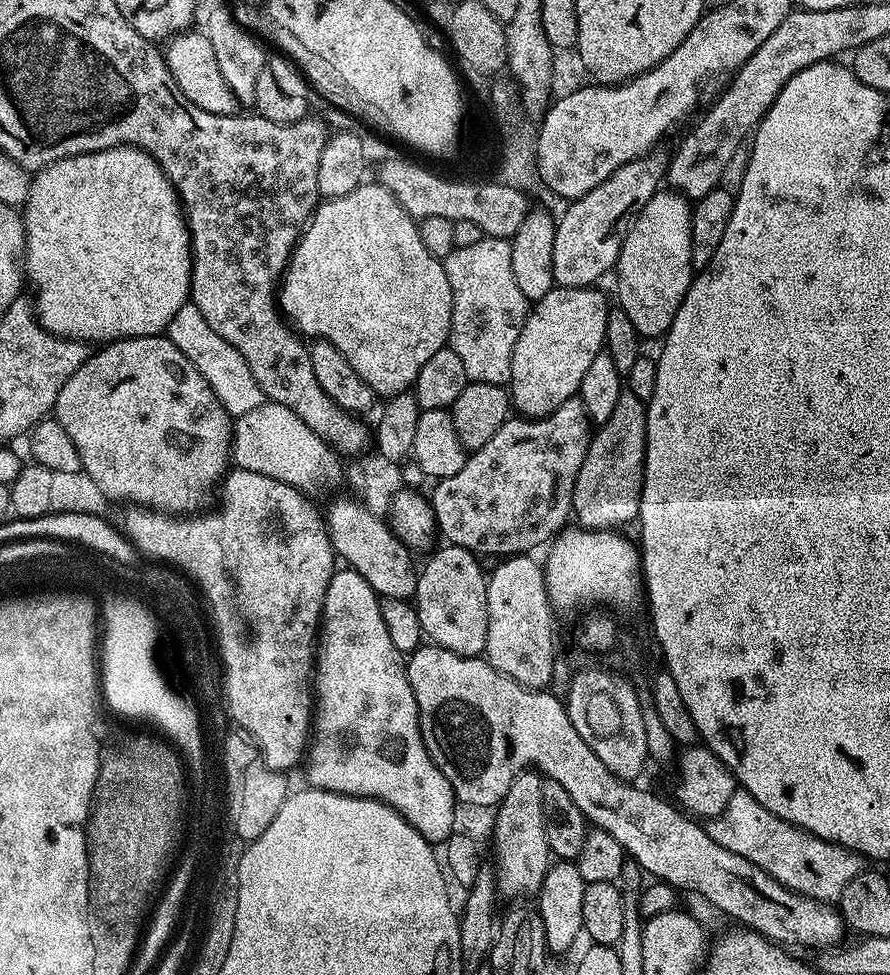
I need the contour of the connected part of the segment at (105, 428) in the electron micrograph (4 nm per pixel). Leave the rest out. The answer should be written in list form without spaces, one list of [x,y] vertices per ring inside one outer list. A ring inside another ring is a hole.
[[[167,335],[128,336],[125,340],[113,340],[97,348],[100,349],[97,352],[95,349],[89,355],[86,363],[78,366],[78,370],[74,370],[74,374],[70,374],[66,386],[62,386],[62,390],[58,394],[54,409],[54,419],[62,426],[62,430],[66,430],[66,434],[70,434],[70,442],[74,442],[74,446],[78,450],[82,471],[98,484],[99,489],[108,497],[109,501],[128,500],[124,502],[132,506],[155,508],[158,512],[199,513],[207,505],[204,503],[211,496],[213,499],[214,493],[223,481],[226,469],[229,467],[233,440],[233,417],[229,416],[226,409],[220,405],[218,398],[210,390],[206,378],[202,378],[202,374],[198,374],[198,370],[194,370],[190,358],[186,358],[186,354],[182,354],[182,350],[178,350],[178,346],[174,346],[174,342],[170,342]]]

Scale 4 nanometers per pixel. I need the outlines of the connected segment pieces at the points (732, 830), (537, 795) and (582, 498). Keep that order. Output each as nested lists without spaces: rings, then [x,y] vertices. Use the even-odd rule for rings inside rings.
[[[743,790],[732,795],[724,813],[715,817],[707,825],[707,830],[718,846],[754,862],[754,866],[764,870],[770,878],[811,900],[839,901],[842,890],[846,890],[846,882],[862,870],[862,857],[857,852],[787,824]]]
[[[535,770],[522,771],[516,775],[514,782],[510,782],[510,790],[506,790],[504,799],[495,809],[496,825],[492,828],[492,848],[496,851],[496,891],[501,897],[539,893],[540,883],[548,873],[550,853],[542,814],[543,785],[541,773]]]
[[[623,391],[607,422],[589,439],[572,495],[573,517],[577,525],[592,531],[609,531],[639,517],[640,487],[644,484],[647,405],[630,391]]]

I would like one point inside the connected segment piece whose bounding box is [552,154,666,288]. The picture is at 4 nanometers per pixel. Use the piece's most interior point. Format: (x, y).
(589, 234)

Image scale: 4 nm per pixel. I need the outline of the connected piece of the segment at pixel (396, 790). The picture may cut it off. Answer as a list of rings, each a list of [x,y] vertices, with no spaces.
[[[344,566],[332,573],[330,586],[326,586],[322,623],[318,629],[318,651],[314,656],[314,719],[306,749],[307,783],[327,792],[381,800],[402,814],[422,838],[443,842],[457,827],[458,801],[450,782],[438,770],[424,745],[406,660],[394,642],[390,642],[386,622],[382,622],[380,602],[381,597],[376,595],[370,582],[353,568]]]

